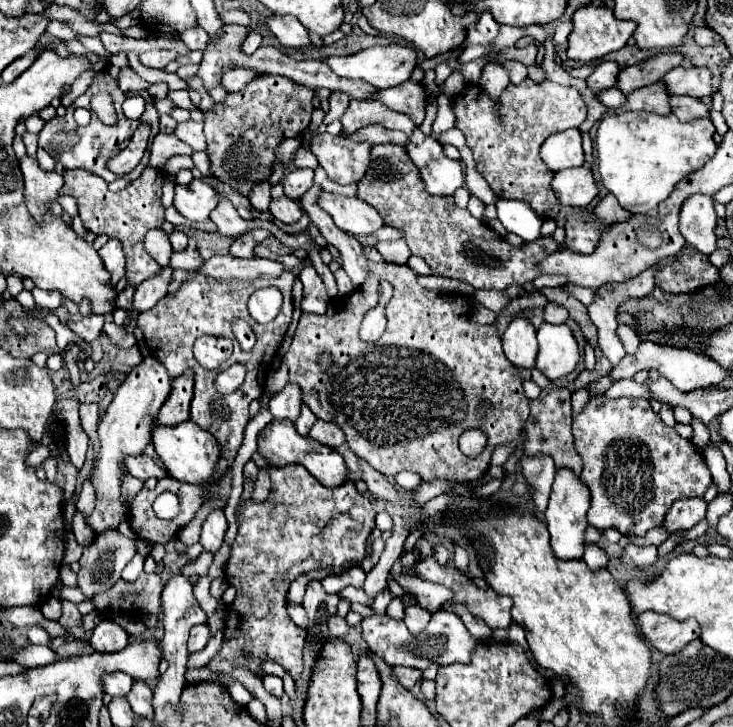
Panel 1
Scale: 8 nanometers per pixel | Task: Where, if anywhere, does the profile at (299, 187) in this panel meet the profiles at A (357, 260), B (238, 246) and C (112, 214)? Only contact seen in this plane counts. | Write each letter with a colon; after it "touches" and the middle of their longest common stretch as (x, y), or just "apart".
A: touches (306, 192)
B: apart
C: apart

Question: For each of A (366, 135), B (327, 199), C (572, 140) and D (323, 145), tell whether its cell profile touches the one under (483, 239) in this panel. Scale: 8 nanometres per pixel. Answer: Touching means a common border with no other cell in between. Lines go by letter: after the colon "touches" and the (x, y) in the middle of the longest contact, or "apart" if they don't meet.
A: touches (389, 142)
B: touches (372, 207)
C: apart
D: touches (367, 167)

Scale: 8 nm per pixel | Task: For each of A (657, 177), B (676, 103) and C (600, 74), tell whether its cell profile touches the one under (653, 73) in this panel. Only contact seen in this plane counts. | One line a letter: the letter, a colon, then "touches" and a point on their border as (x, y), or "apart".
A: apart
B: apart
C: touches (617, 77)

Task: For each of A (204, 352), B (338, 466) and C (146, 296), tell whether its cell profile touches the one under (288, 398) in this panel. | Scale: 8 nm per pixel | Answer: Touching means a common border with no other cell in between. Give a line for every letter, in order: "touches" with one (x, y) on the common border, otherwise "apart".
A: apart
B: touches (284, 419)
C: apart

